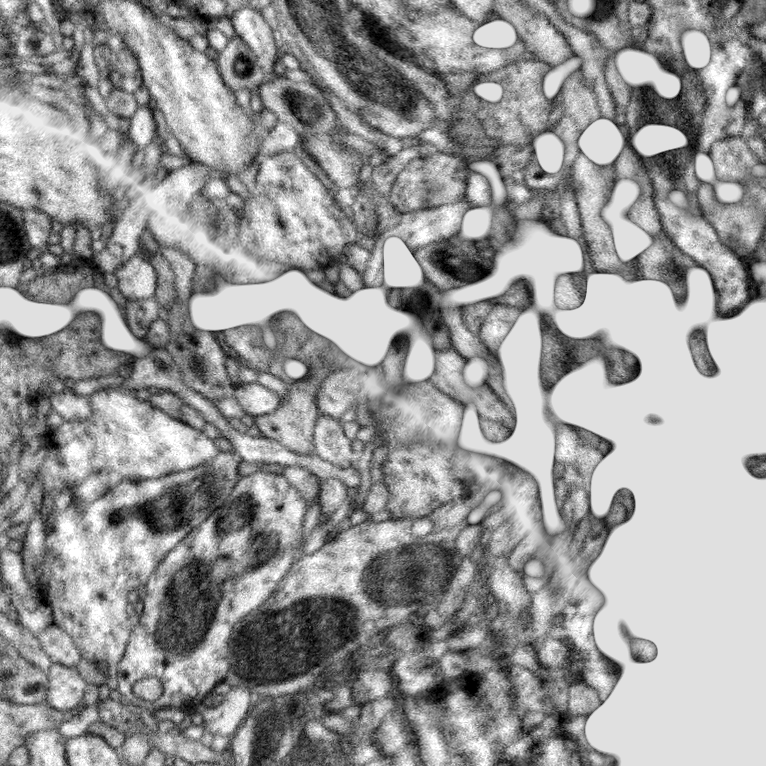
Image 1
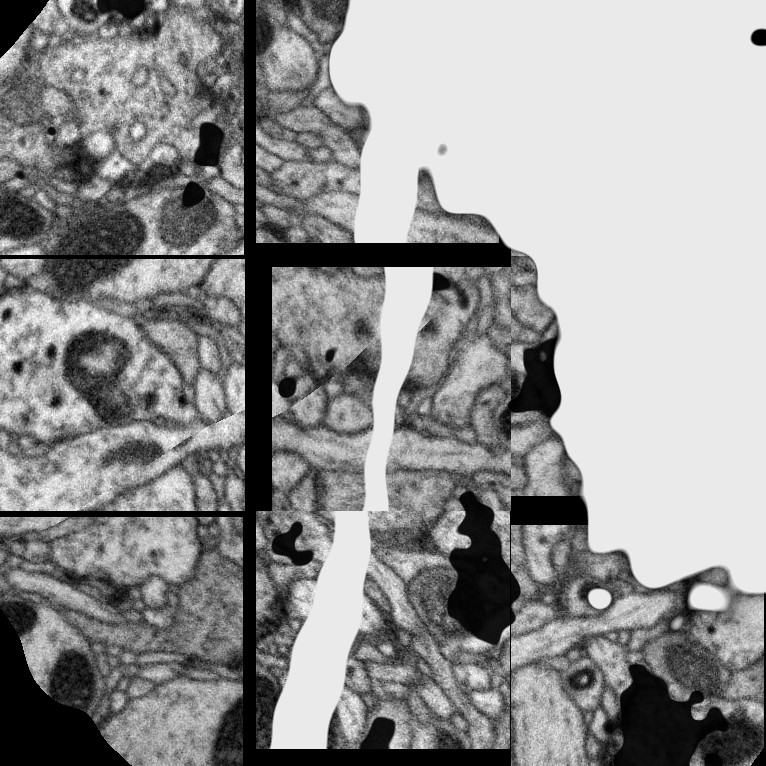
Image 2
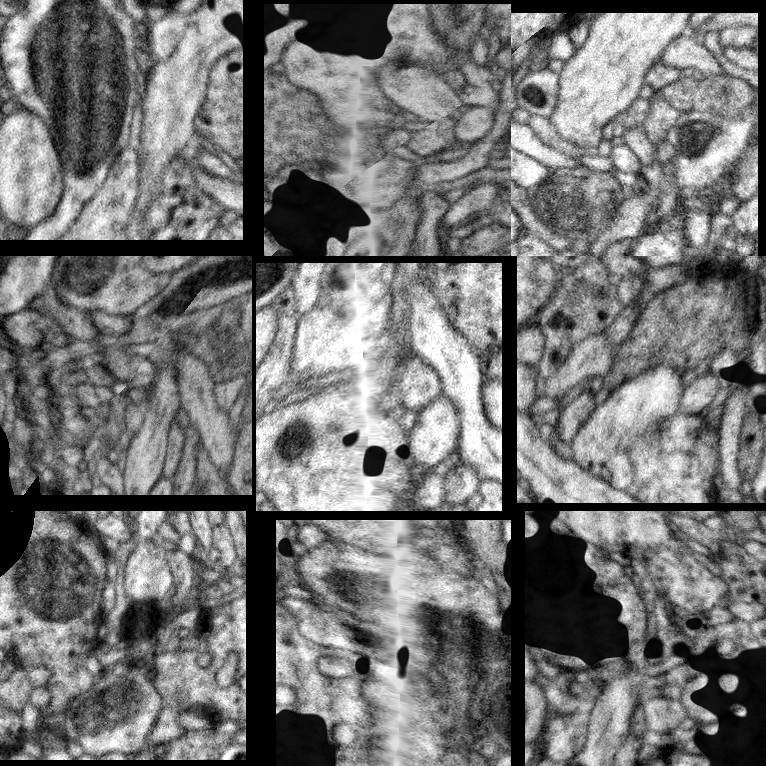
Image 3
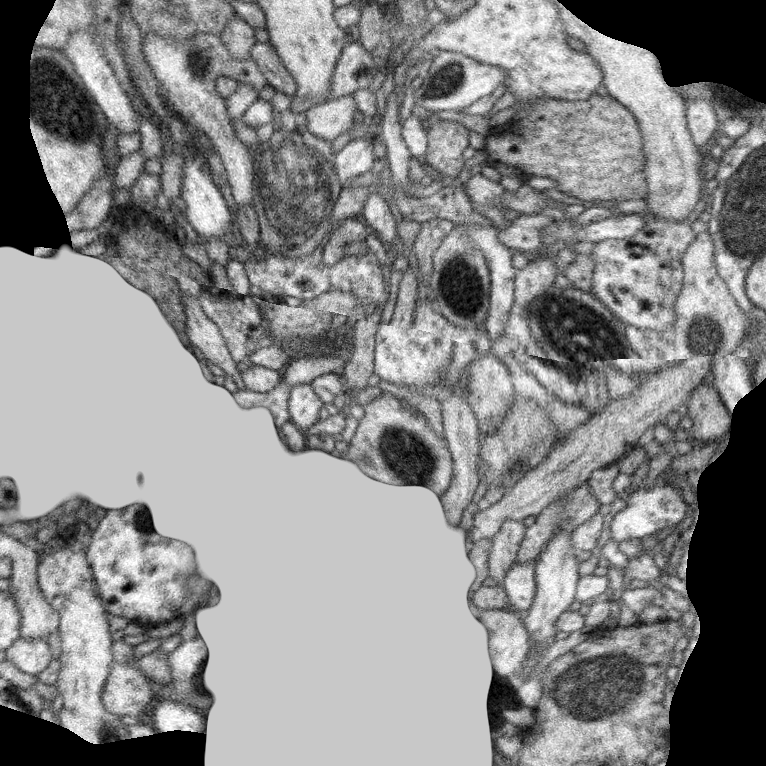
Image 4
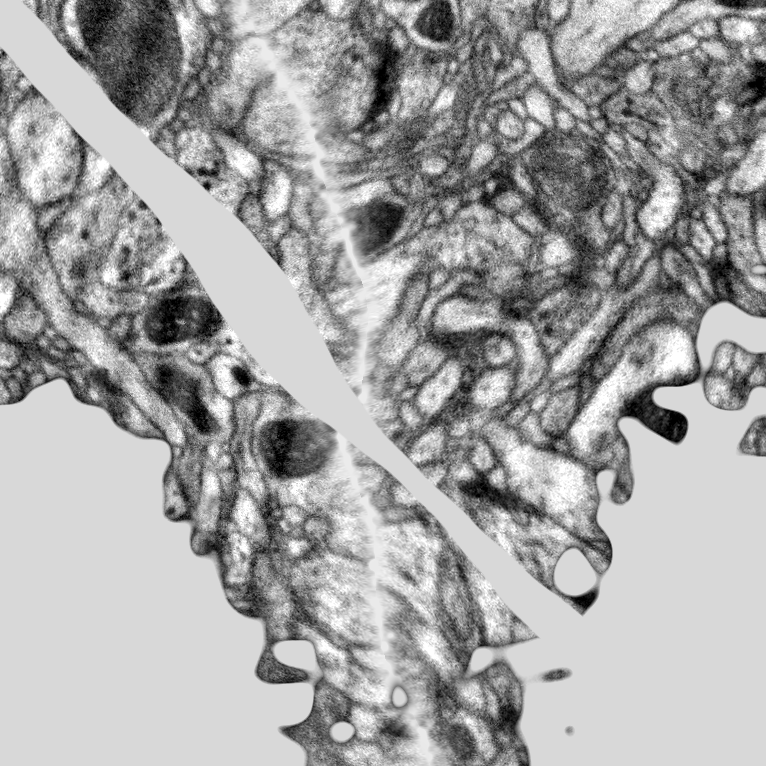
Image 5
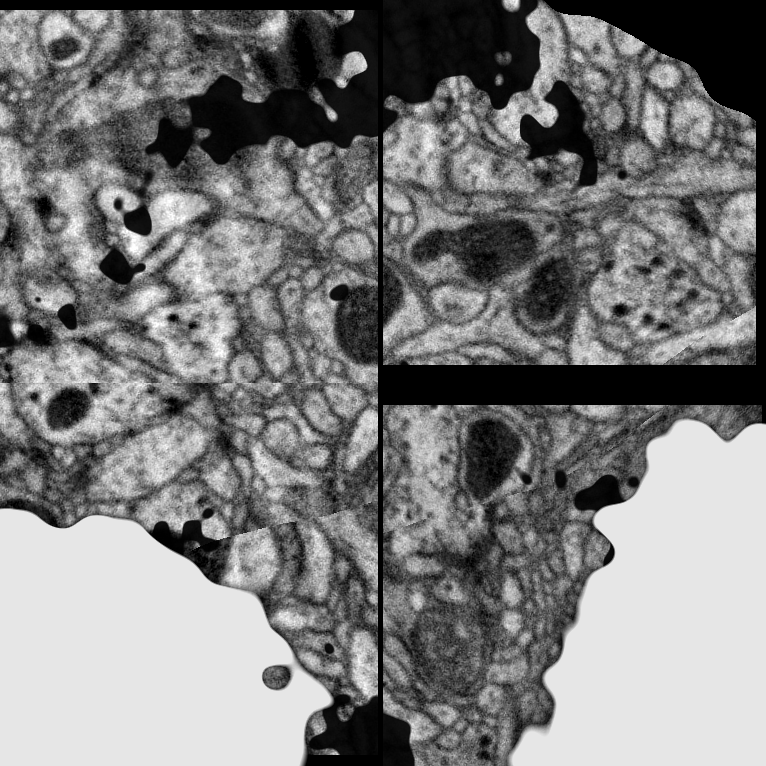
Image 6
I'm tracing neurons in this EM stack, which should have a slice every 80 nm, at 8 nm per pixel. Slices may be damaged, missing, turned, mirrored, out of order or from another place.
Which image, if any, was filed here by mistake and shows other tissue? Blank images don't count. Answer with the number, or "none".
none

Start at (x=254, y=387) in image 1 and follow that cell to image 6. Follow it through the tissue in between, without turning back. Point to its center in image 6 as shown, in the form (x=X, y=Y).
(x=281, y=436)

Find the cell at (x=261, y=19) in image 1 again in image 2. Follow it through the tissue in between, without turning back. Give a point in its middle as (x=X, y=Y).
(x=619, y=675)

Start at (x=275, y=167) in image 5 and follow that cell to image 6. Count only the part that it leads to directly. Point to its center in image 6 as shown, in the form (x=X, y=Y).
(x=588, y=354)

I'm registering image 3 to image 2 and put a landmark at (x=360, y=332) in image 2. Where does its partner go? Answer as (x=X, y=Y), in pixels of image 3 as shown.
(x=298, y=439)

